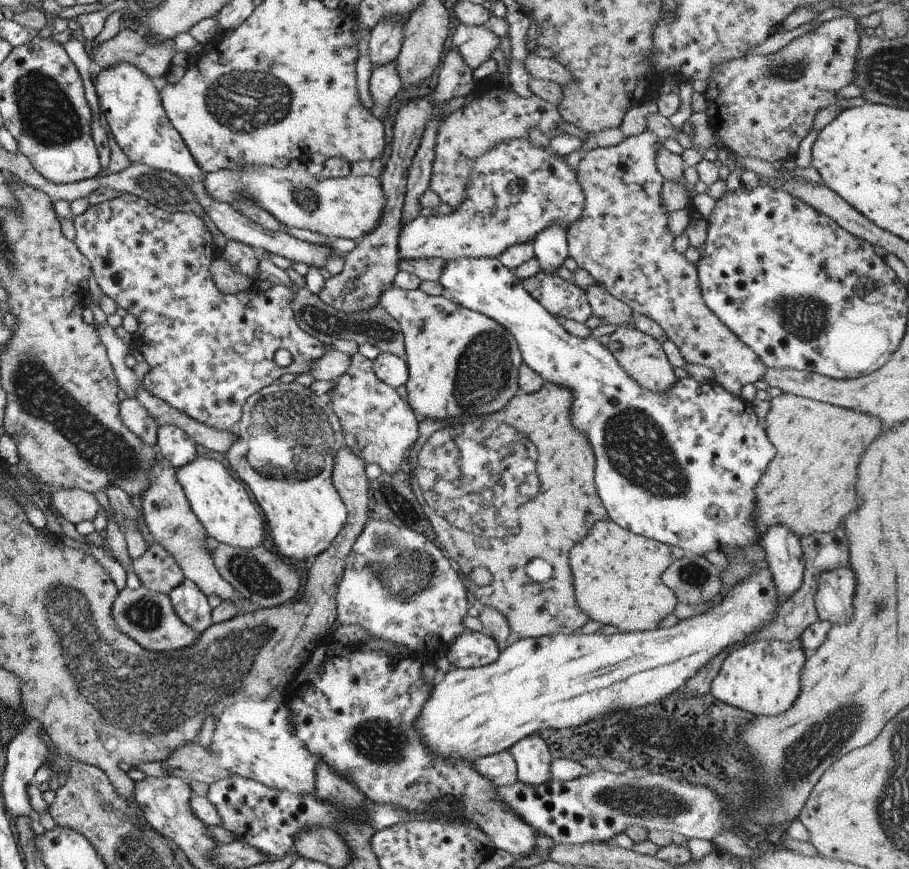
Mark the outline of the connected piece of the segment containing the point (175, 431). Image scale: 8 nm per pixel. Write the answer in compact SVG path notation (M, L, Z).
M164 424L158 427L157 451L162 457L172 462L175 469L182 468L198 458L194 444L178 426Z

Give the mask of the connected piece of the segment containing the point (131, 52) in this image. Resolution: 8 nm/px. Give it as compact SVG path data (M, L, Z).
M122 28L113 38L102 43L92 42L90 46L94 66L104 69L128 62L146 72L150 78L166 75L173 58L179 53L176 46L148 44L144 35L137 33L135 28Z

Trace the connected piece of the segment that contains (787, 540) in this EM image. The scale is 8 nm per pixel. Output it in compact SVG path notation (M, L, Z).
M782 524L770 526L760 538L760 544L766 550L764 563L772 574L774 588L778 592L781 604L800 588L805 569L802 536L790 532Z

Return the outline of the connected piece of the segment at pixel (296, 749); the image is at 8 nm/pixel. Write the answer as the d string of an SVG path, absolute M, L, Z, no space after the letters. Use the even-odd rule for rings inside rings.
M244 698L226 706L226 710L218 717L214 735L210 744L210 754L230 773L234 773L273 788L274 790L288 790L292 794L306 794L313 792L316 786L316 767L319 760L308 752L308 748L298 740L292 712L285 702L274 700L260 700L259 698Z

